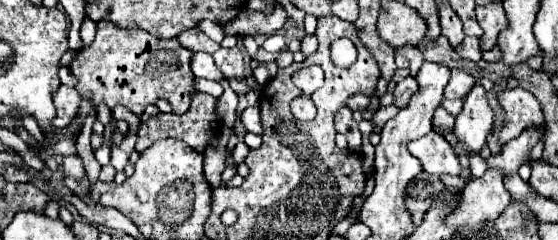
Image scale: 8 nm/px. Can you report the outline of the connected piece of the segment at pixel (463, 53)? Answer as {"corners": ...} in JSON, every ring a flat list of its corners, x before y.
{"corners":[[464,37,464,41,456,47,456,53,460,55,460,57,466,57,466,59,470,59,470,61,480,61,482,59,482,53,480,53,480,49,478,49,478,39,476,37]]}

